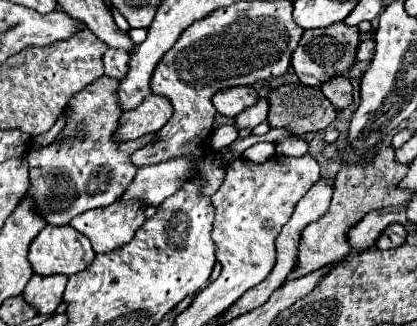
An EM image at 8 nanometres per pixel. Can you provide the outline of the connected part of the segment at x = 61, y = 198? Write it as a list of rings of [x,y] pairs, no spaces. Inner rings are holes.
[[[99,77],[67,105],[67,125],[59,133],[55,145],[45,145],[35,153],[29,153],[29,197],[35,201],[35,213],[47,221],[47,225],[61,227],[89,209],[111,205],[119,201],[129,183],[135,177],[135,165],[131,165],[131,153],[151,145],[155,133],[139,137],[135,141],[117,141],[115,129],[119,129],[121,105],[119,105],[119,79]]]

